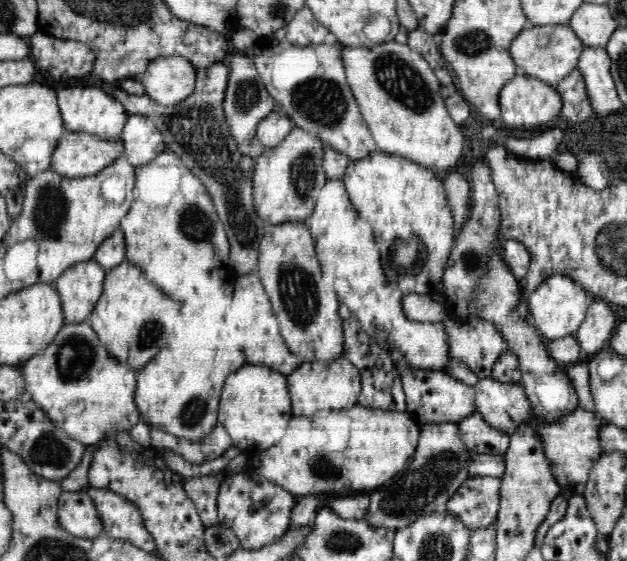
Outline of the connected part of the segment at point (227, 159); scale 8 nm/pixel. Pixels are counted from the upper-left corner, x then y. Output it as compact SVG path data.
M220 60L210 67L197 70L197 80L192 95L182 103L170 107L159 106L148 94L140 96L128 93L117 83L101 88L124 106L127 115L149 117L161 131L166 150L176 153L198 179L206 186L214 202L218 217L224 224L230 243L230 264L241 275L246 275L258 264L259 246L267 226L255 214L251 191L253 183L241 170L240 160L245 150L230 135L223 117L223 96L229 78L227 60Z

